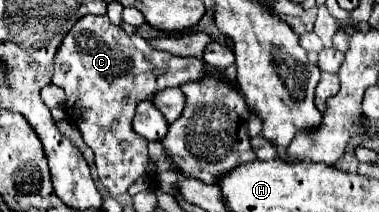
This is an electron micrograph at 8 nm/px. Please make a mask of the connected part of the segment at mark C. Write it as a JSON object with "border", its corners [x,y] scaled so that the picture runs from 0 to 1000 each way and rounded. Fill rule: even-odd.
{"border":[[[219,75],[166,179],[145,255],[140,396],[177,453],[177,547],[251,717],[261,849],[293,925],[330,915],[335,887],[388,811],[388,670],[351,623],[346,566],[372,472],[393,472],[425,415],[478,406],[530,368],[536,283],[488,283],[446,245],[404,236],[367,160],[335,160],[298,123],[282,75]]]}

